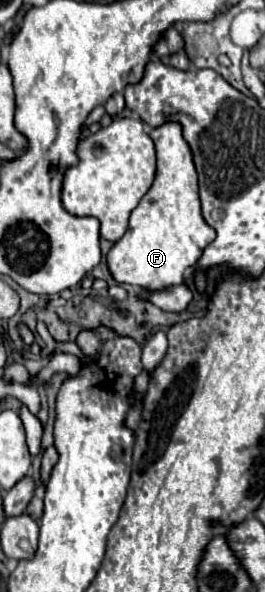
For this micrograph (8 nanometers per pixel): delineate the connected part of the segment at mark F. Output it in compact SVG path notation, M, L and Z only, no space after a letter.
M166 122L152 128L150 138L156 144L158 156L156 178L152 188L132 210L126 234L108 252L108 268L116 282L160 290L182 284L184 270L198 262L204 248L216 238L216 232L202 218L198 174L190 146L182 136L182 126L178 122Z

